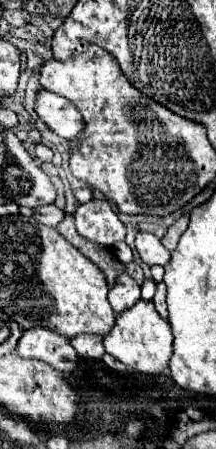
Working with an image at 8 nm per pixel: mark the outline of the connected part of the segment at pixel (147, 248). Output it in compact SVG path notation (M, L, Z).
M140 231L136 235L136 249L140 253L140 259L150 267L152 265L166 265L170 261L170 251L152 233Z

